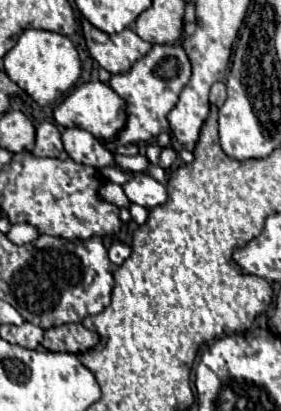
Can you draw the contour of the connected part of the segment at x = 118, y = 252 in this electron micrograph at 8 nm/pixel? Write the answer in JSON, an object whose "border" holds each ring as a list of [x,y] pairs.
{"border":[[[112,243],[112,247],[108,249],[108,256],[114,265],[122,265],[130,255],[130,247],[126,247],[124,243]]]}

